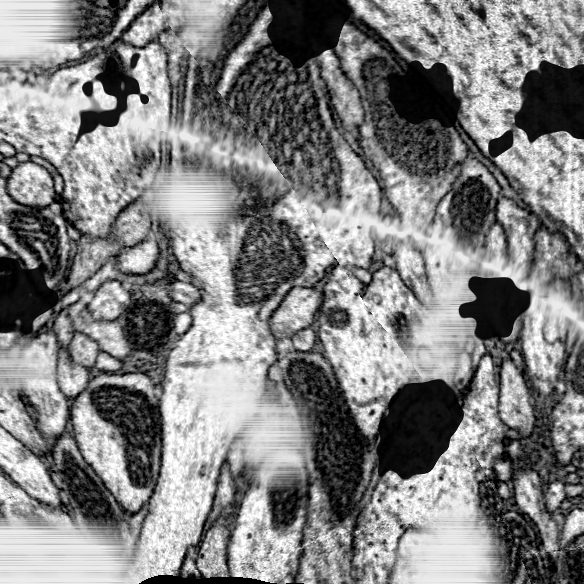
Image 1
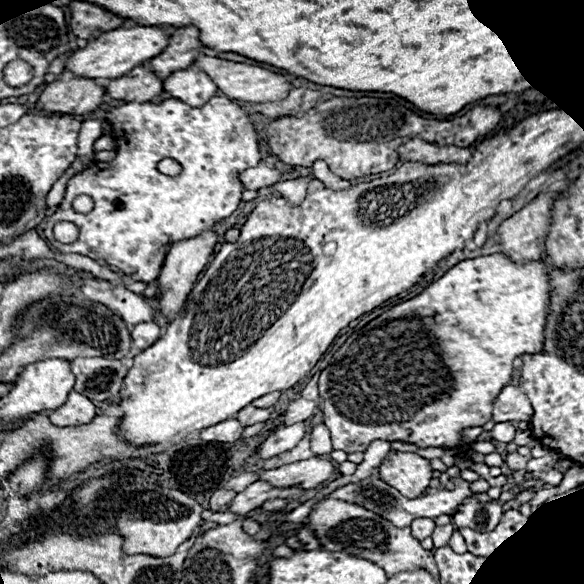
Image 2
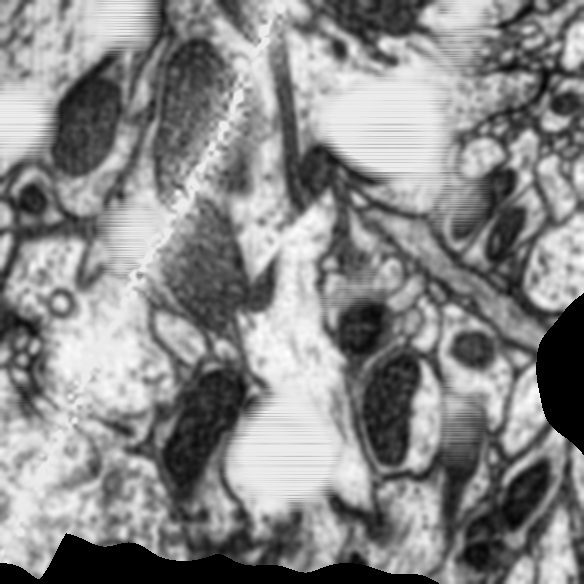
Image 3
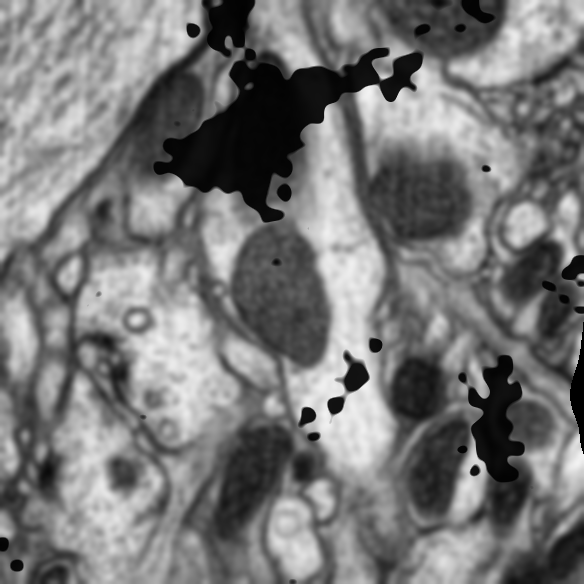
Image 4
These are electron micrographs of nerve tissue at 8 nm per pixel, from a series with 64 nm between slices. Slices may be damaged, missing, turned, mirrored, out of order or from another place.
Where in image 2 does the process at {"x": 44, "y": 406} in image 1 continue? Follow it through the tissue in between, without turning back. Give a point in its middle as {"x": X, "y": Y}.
{"x": 215, "y": 569}

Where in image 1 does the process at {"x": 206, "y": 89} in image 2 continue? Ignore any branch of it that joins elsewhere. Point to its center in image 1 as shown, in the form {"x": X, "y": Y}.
{"x": 495, "y": 248}

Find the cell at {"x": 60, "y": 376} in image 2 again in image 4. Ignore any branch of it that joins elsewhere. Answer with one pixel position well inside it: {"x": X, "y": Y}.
{"x": 291, "y": 539}

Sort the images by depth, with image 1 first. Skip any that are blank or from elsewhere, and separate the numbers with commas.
1, 3, 4, 2

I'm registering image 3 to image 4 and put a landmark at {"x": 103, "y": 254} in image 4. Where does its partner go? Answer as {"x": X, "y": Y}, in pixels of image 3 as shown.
{"x": 36, "y": 227}

